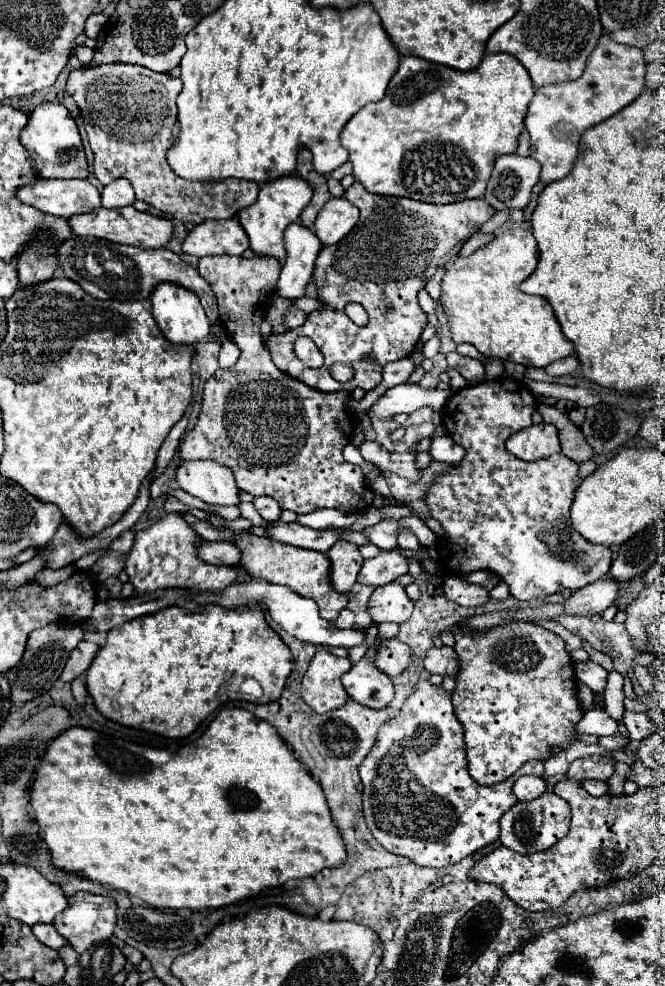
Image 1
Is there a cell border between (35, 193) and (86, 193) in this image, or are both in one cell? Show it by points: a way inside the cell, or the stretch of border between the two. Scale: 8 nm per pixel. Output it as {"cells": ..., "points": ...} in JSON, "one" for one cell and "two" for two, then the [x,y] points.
{"cells":"one","points":[[50,186]]}

